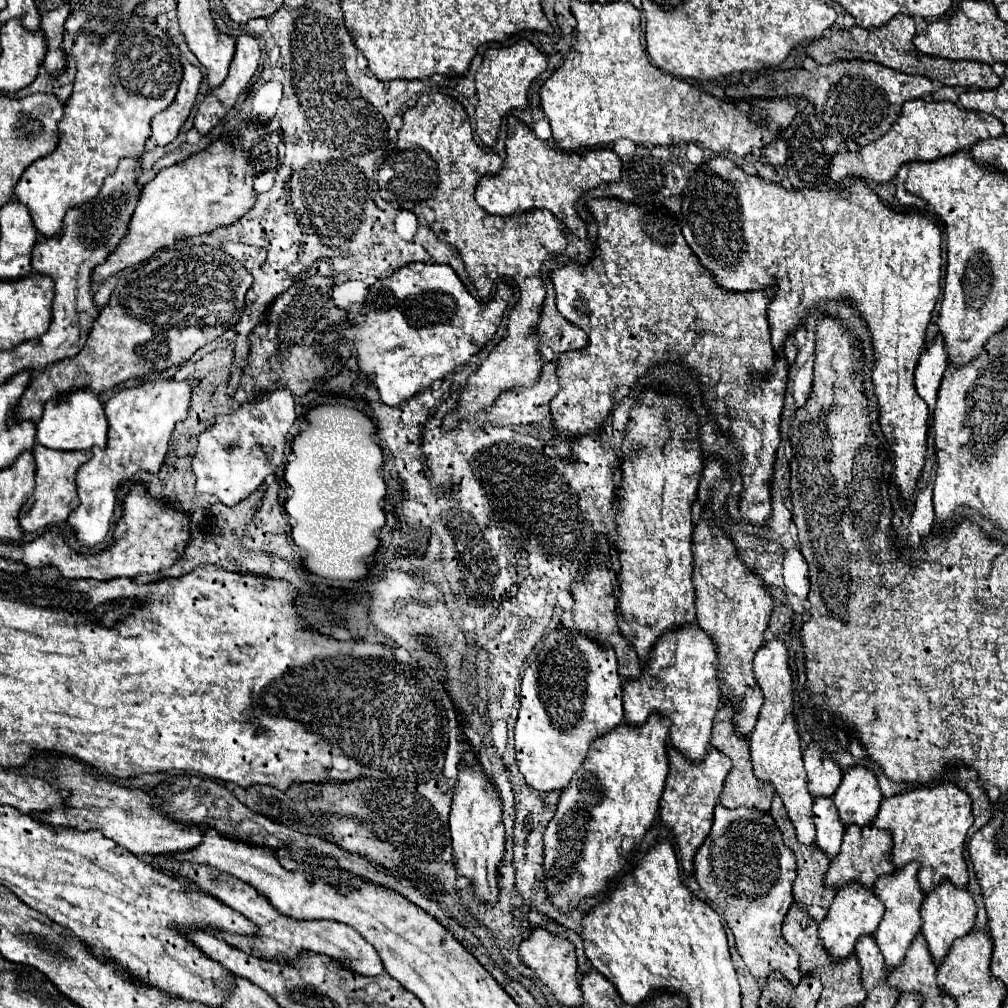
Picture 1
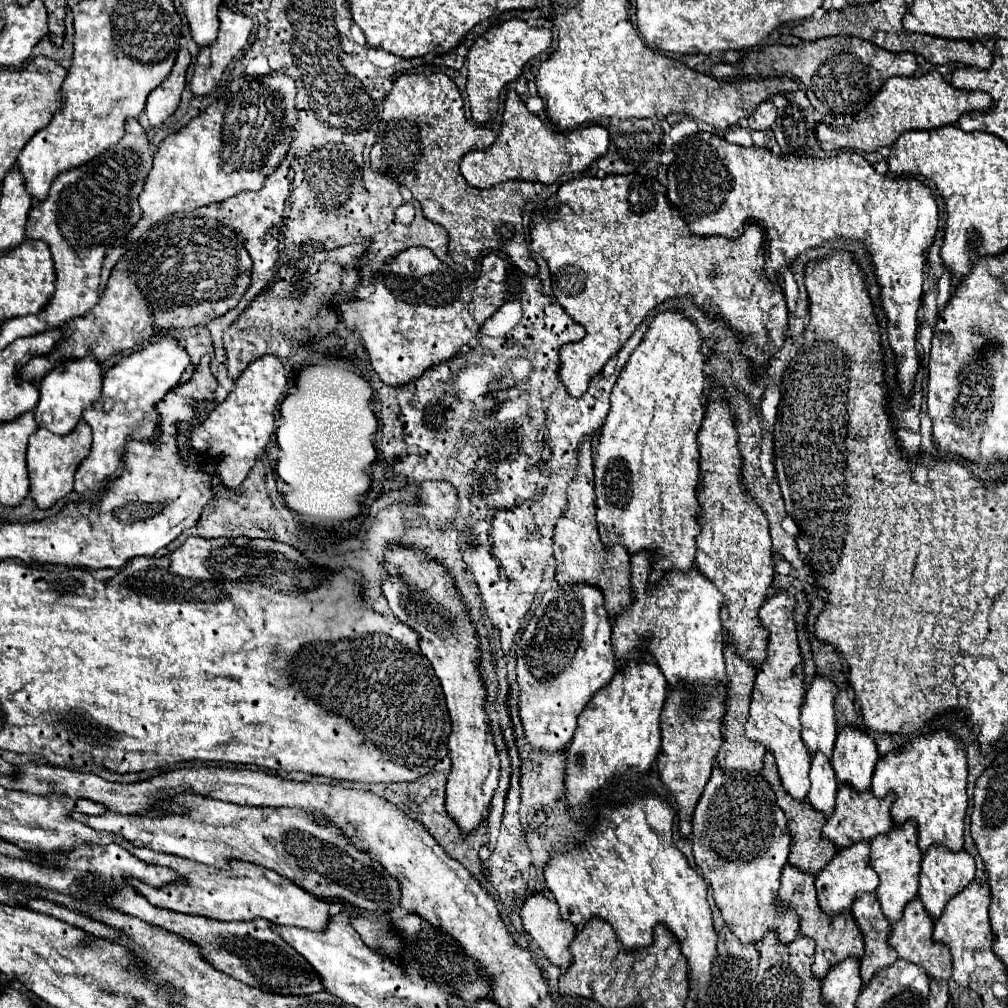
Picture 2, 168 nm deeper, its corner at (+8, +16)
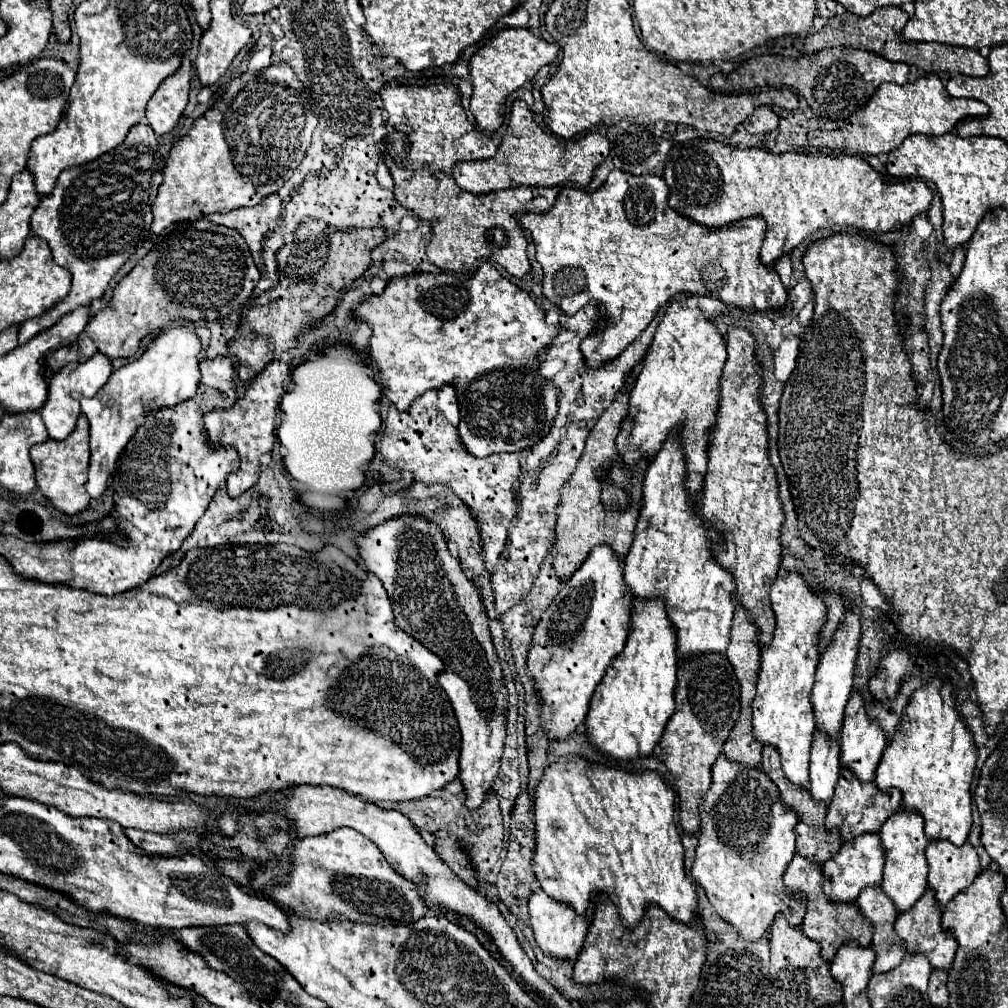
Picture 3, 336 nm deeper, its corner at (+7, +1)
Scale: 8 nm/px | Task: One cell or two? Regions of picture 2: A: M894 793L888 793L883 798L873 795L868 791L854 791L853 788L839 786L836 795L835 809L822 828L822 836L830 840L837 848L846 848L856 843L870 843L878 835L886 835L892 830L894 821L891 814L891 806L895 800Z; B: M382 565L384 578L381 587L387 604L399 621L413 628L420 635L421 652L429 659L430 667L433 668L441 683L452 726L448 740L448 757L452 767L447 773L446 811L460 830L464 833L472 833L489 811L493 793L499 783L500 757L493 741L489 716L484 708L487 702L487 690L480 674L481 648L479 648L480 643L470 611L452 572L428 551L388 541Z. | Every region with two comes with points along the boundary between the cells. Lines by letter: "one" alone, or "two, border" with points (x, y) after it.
A: one
B: one

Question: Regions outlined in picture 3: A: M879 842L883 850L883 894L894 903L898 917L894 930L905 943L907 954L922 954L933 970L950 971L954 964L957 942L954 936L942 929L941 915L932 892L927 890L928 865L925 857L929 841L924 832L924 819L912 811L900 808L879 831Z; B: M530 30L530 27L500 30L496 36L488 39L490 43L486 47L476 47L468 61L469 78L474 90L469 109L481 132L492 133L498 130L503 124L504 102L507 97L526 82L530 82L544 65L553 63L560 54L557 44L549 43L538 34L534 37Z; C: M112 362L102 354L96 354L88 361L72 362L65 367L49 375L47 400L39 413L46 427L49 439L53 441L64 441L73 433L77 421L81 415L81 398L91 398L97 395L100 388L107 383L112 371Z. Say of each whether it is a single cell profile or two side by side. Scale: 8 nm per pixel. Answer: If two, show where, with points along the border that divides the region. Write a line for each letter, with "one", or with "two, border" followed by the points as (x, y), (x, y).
A: two, border (926, 889), (909, 909), (898, 914)
B: one
C: one

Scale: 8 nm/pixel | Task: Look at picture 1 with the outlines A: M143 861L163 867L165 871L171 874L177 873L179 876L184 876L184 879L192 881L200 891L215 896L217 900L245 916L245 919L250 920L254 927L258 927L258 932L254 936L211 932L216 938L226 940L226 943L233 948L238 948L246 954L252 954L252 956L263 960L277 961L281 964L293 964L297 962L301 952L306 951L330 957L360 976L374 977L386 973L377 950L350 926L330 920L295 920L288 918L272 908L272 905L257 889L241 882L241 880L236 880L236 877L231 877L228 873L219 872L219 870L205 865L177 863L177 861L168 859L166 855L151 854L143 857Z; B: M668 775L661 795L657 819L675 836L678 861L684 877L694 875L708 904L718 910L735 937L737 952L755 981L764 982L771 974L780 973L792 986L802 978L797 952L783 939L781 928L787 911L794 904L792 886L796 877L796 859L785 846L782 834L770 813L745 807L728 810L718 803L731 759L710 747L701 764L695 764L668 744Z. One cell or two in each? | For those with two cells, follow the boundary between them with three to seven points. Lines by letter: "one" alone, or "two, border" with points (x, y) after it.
A: one
B: two, border (717, 802), (713, 810), (712, 826), (694, 854), (694, 874)

